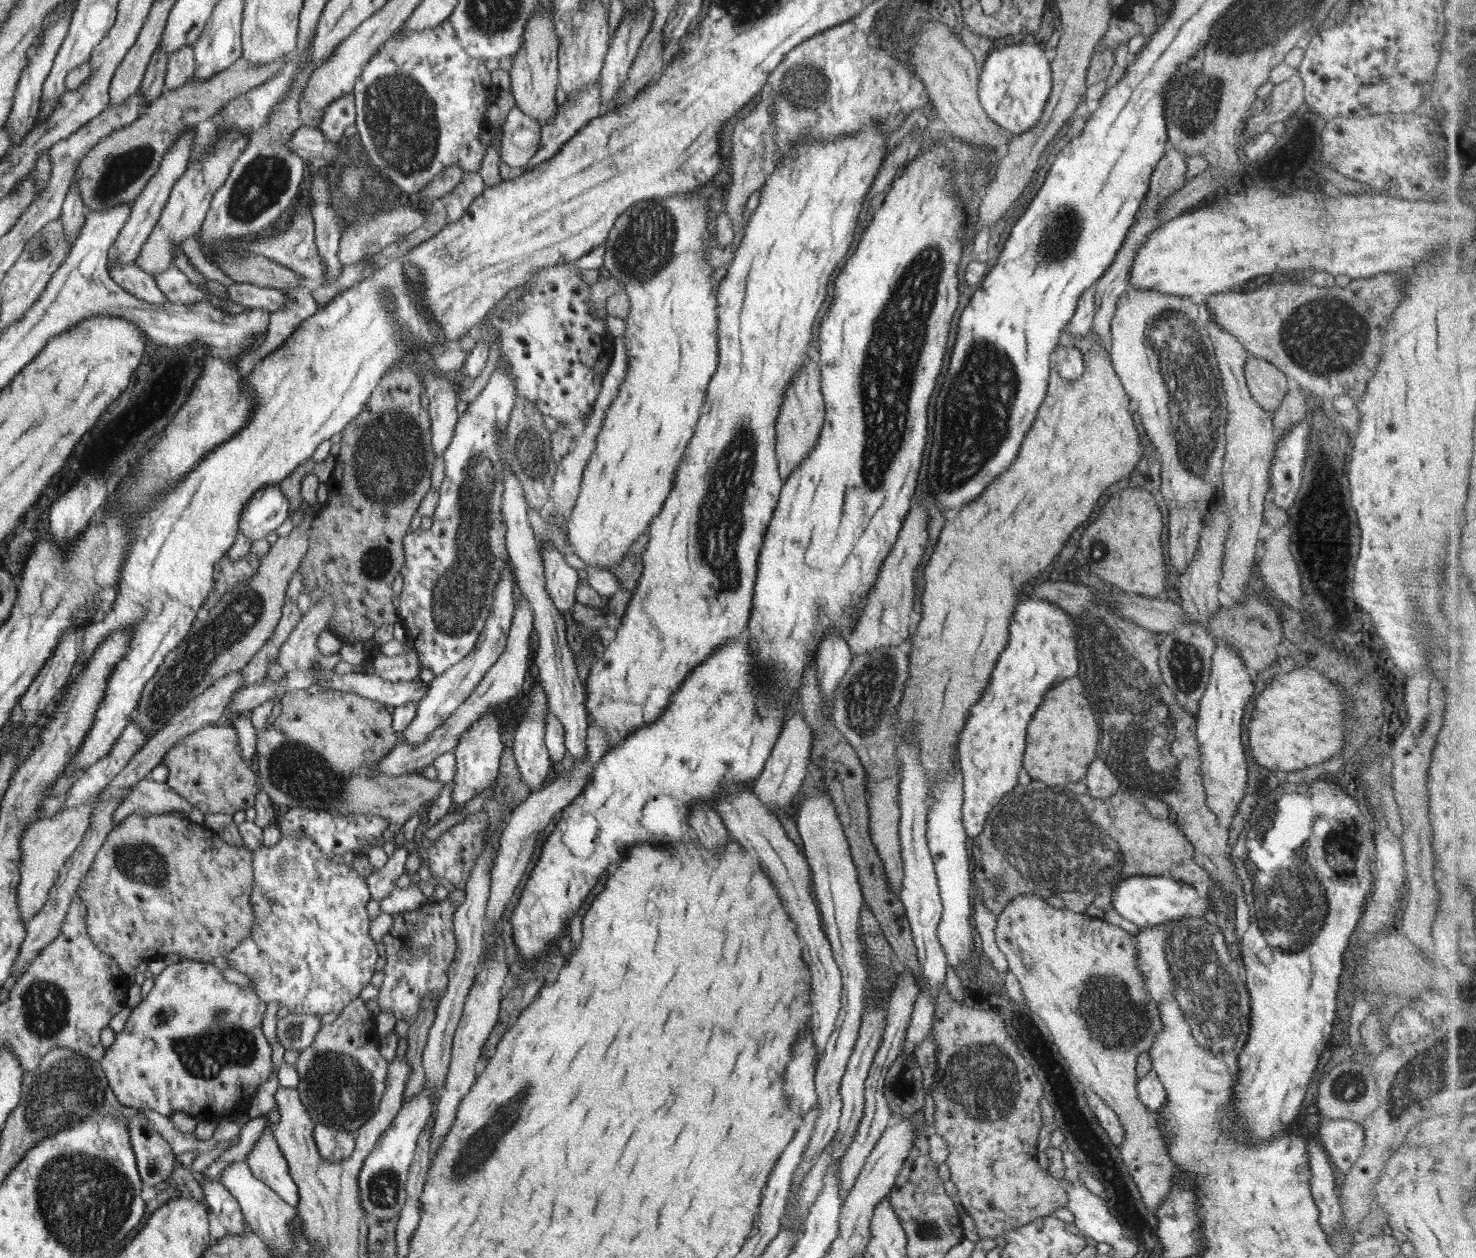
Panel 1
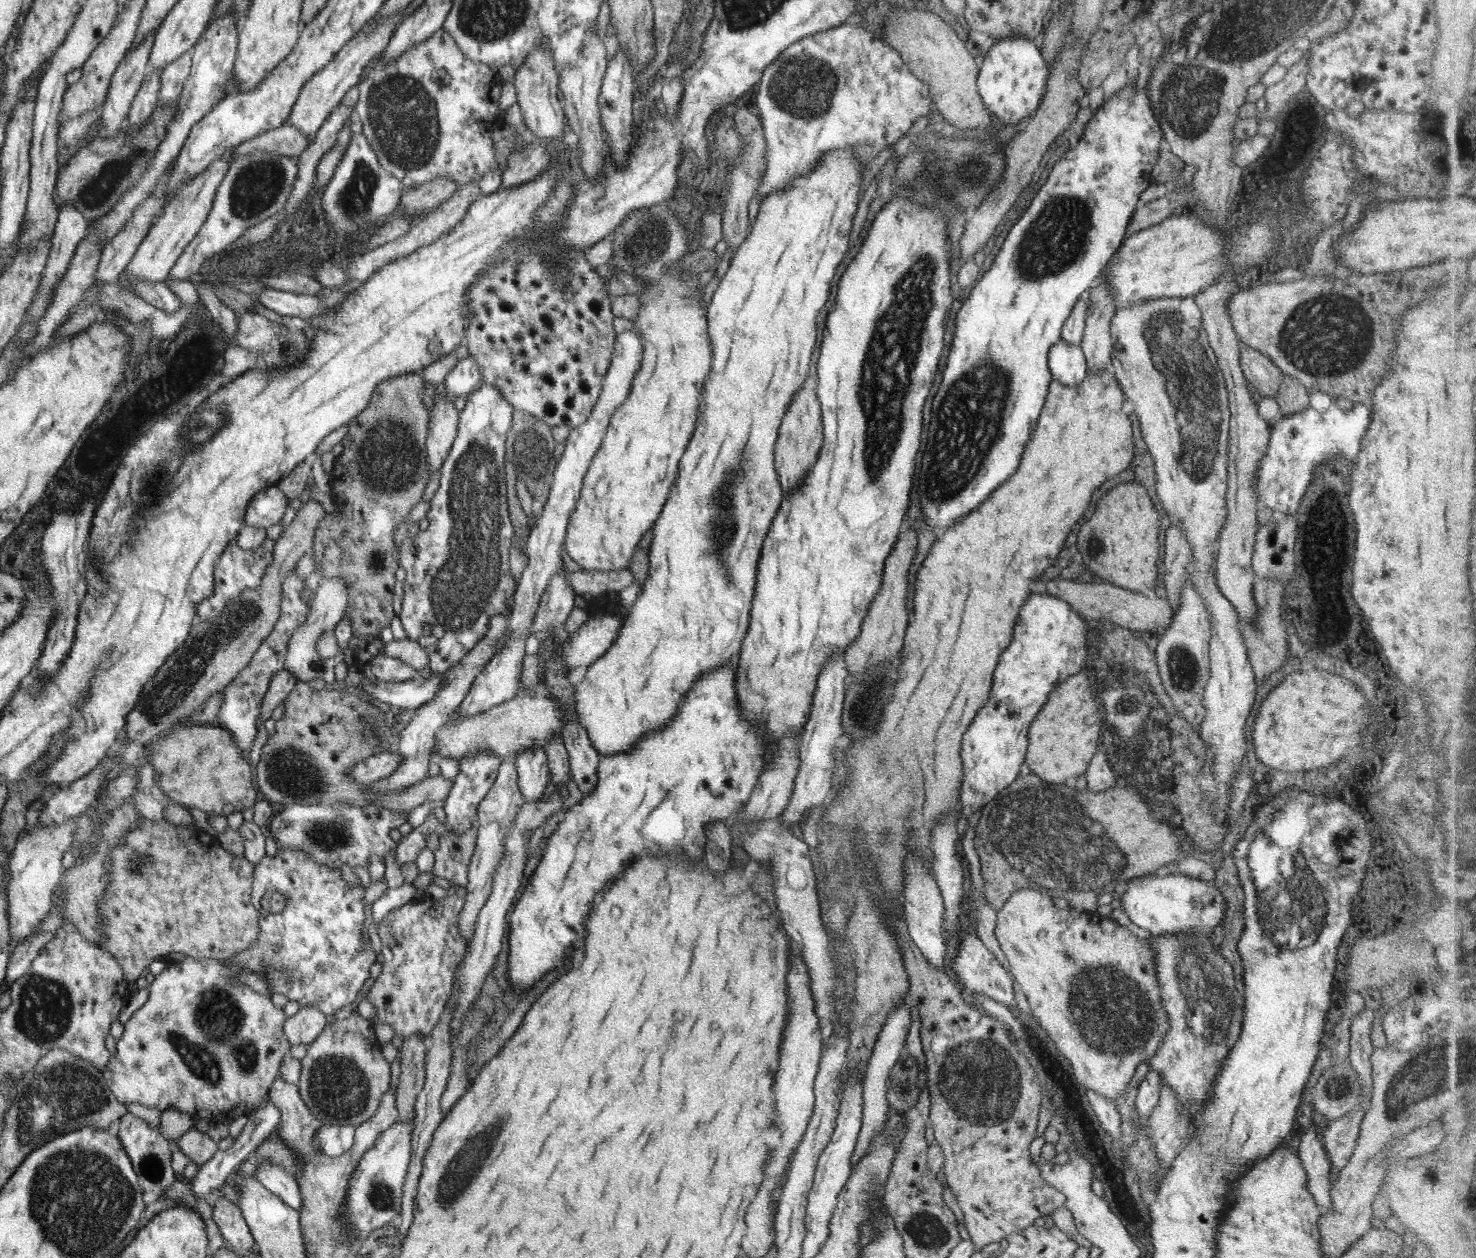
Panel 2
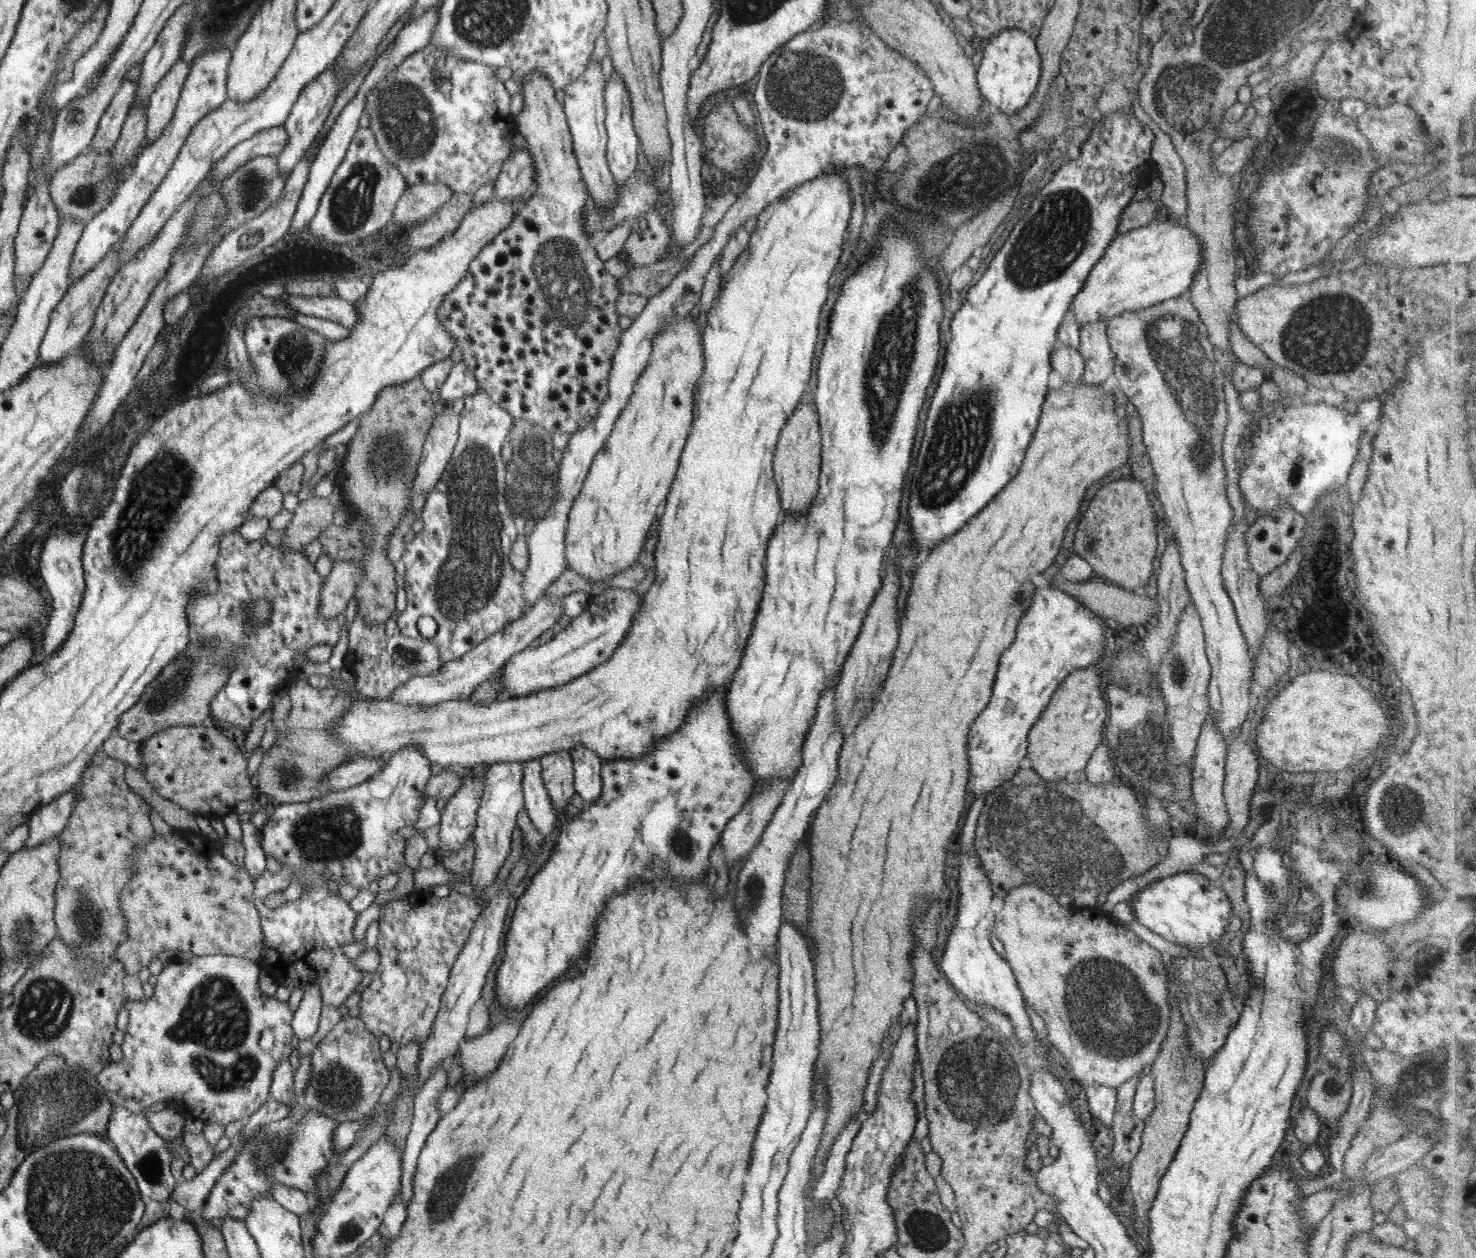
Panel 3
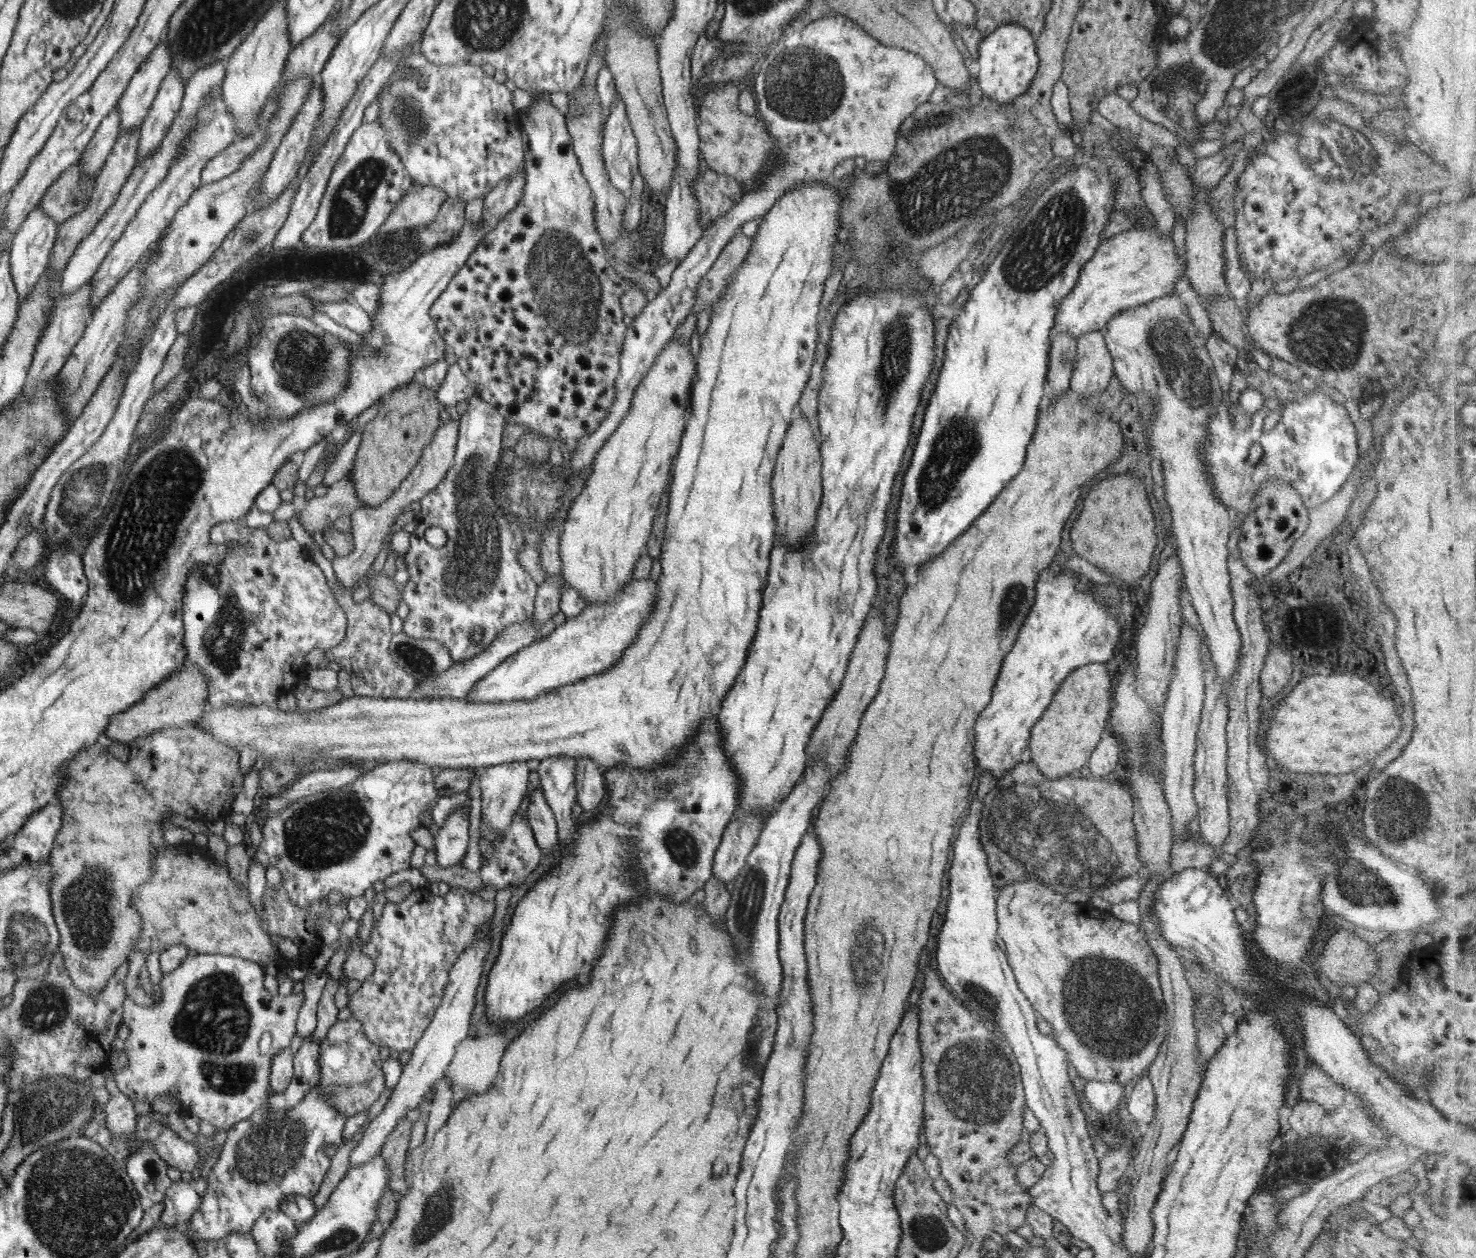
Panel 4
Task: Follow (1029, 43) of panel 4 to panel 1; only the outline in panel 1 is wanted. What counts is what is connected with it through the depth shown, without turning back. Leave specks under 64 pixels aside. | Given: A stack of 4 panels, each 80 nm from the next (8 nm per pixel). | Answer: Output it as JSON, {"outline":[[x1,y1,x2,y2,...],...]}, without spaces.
{"outline":[[1008,42,985,58,977,86,978,101,986,116,1009,136,1039,122,1051,88,1050,64,1042,48,1027,42]]}

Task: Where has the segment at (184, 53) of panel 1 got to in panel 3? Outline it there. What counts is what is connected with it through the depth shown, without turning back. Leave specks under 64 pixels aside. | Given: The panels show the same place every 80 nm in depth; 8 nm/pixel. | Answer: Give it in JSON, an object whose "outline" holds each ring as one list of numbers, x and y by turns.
{"outline":[[177,60,177,63,174,63,168,72,165,72,165,76,161,78,160,83,149,96,149,103,146,106,147,114,145,114,147,122,145,122,144,137,149,144,161,137,165,126,172,119,189,69,190,65,187,65,185,61]]}

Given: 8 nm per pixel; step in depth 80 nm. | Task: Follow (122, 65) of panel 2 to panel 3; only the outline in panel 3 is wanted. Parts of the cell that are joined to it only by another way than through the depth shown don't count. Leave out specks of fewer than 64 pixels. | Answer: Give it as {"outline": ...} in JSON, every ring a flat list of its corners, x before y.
{"outline":[[141,63,133,65,129,71,125,72,125,77,121,81,121,86,109,101,108,108,101,116,99,128,93,136,90,148,97,152,108,152,116,140,120,137,121,128,124,121,128,119,133,96,137,92,137,82,141,80]]}

